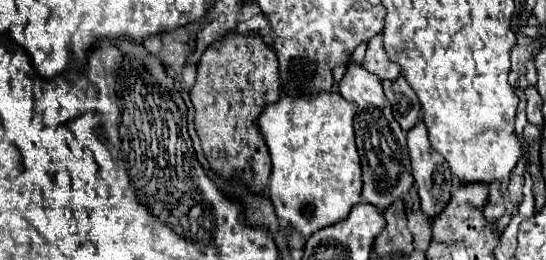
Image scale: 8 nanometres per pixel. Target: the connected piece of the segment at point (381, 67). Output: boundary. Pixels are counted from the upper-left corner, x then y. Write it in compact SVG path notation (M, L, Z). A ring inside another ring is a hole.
M382 33L372 37L368 41L368 49L366 49L366 57L362 67L374 75L378 75L382 81L384 79L396 79L400 75L400 65L392 63L384 51L384 43L382 43Z

